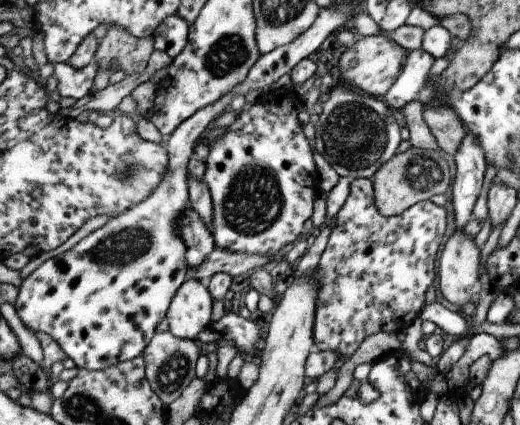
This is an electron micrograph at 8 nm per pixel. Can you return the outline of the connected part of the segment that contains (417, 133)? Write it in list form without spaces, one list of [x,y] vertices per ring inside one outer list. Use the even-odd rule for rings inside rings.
[[[409,101],[403,105],[402,113],[409,131],[407,142],[412,148],[438,150],[437,143],[426,127],[422,117],[423,103],[421,101]]]

